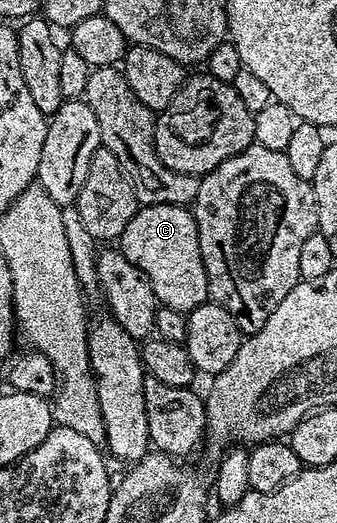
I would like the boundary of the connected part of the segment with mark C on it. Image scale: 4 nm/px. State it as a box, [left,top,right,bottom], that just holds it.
[117,204,208,314]

